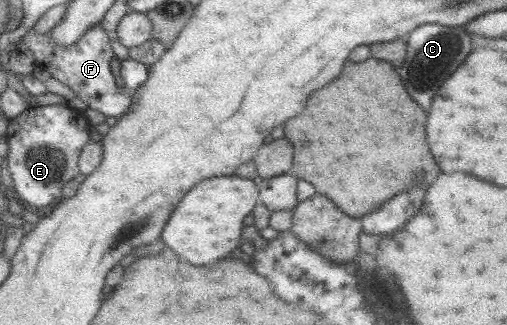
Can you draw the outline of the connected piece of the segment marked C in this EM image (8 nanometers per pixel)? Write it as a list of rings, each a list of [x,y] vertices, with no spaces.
[[[420,24],[406,36],[407,47],[402,64],[404,74],[398,74],[402,78],[402,84],[408,92],[408,96],[424,110],[428,112],[430,100],[436,94],[438,86],[456,70],[456,66],[466,58],[472,49],[472,38],[463,27],[445,27],[441,24]]]

